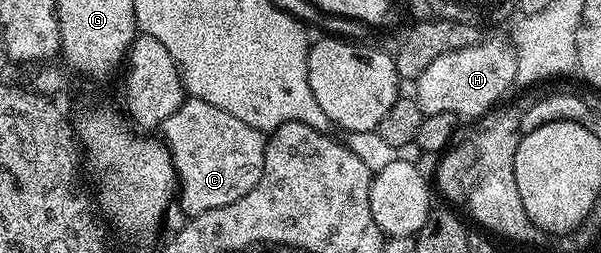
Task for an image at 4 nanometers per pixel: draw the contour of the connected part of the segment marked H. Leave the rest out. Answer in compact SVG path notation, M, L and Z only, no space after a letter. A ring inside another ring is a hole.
M494 39L486 45L480 47L480 51L476 49L468 49L468 51L460 51L454 55L446 55L442 59L438 59L426 75L419 77L422 83L419 87L412 89L412 99L423 116L428 114L452 114L459 118L472 117L478 119L488 113L506 94L504 85L508 83L510 75L514 69L514 61L512 61L512 53L510 49L504 45L504 41Z

